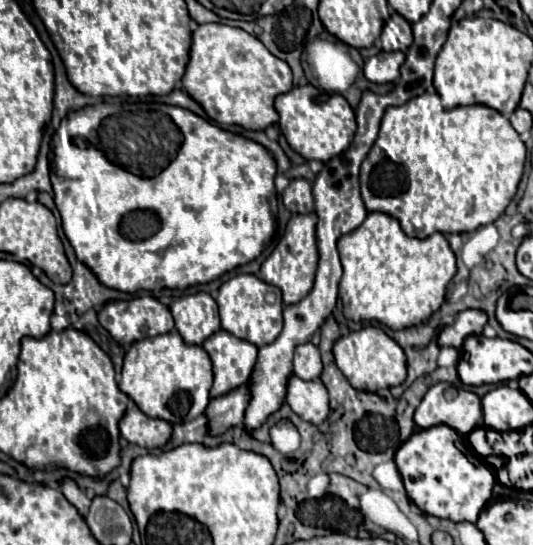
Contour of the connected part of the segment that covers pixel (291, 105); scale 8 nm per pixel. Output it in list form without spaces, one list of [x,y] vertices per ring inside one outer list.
[[[296,86],[286,94],[280,94],[274,102],[276,112],[280,114],[280,132],[284,134],[286,142],[292,150],[296,150],[306,160],[320,160],[328,162],[330,158],[348,150],[354,132],[356,120],[354,110],[340,94],[330,94],[314,86]]]

